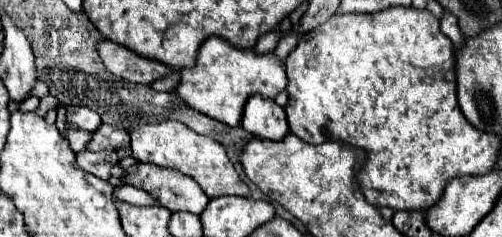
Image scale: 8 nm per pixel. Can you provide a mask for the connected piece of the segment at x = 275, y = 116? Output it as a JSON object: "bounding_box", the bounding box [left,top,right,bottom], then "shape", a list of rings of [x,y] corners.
{"bounding_box":[241,94,289,140],"shape":[[[259,94],[251,96],[243,110],[241,126],[253,136],[267,140],[283,140],[289,134],[285,108]]]}

